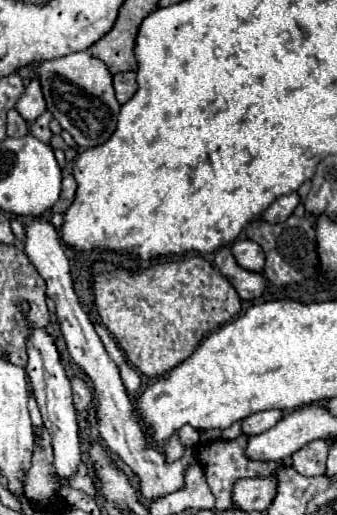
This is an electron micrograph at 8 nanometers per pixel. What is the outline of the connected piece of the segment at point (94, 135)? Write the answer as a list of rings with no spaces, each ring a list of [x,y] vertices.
[[[88,50],[68,54],[56,60],[44,60],[34,68],[42,94],[46,100],[46,110],[60,122],[62,130],[70,132],[80,148],[92,148],[104,144],[116,130],[116,118],[120,112],[120,102],[114,96],[112,74],[100,58],[94,58]]]

